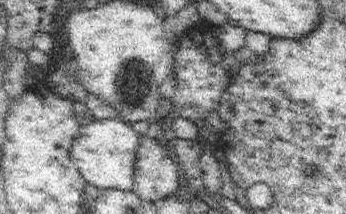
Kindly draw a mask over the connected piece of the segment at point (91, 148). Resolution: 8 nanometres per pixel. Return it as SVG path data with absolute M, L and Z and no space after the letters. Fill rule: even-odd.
M95 119L83 126L83 134L73 146L73 160L77 160L77 167L89 184L97 188L134 188L144 136L135 132L132 125L124 119Z

